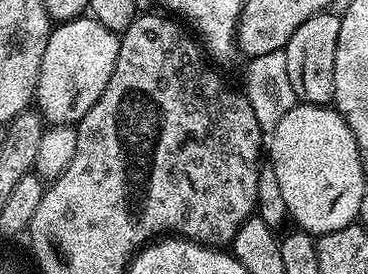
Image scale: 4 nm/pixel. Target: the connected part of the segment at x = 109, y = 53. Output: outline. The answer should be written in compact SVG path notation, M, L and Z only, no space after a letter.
M91 16L72 18L50 29L43 64L39 64L35 95L36 109L48 125L71 126L91 112L95 100L103 96L111 72L115 72L120 43L118 34L111 32L111 28L103 28L103 24Z

